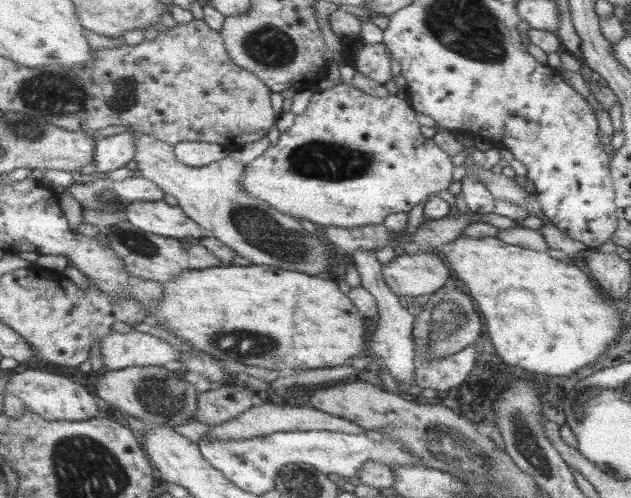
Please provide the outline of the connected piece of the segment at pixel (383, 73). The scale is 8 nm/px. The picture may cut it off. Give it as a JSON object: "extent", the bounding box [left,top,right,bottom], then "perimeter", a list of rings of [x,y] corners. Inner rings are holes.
{"extent":[342,37,393,85],"perimeter":[[[345,37],[342,38],[342,44],[348,47],[343,47],[343,64],[352,66],[356,71],[362,72],[364,75],[381,85],[393,80],[391,73],[391,62],[389,61],[389,53],[387,47],[383,43],[373,43],[363,46],[363,49],[353,49],[354,41],[360,37]]]}

